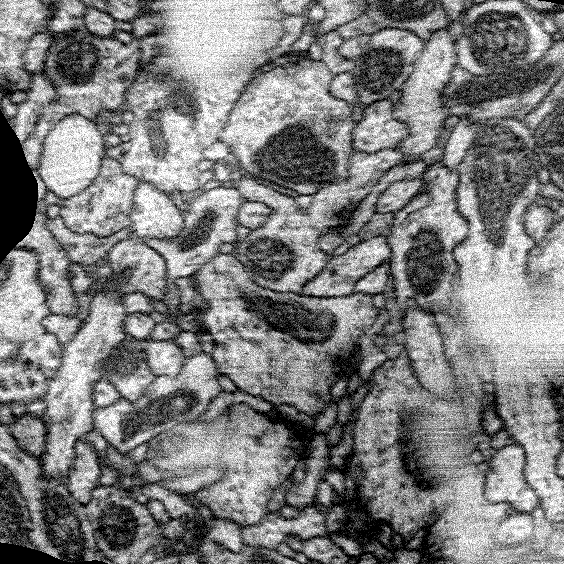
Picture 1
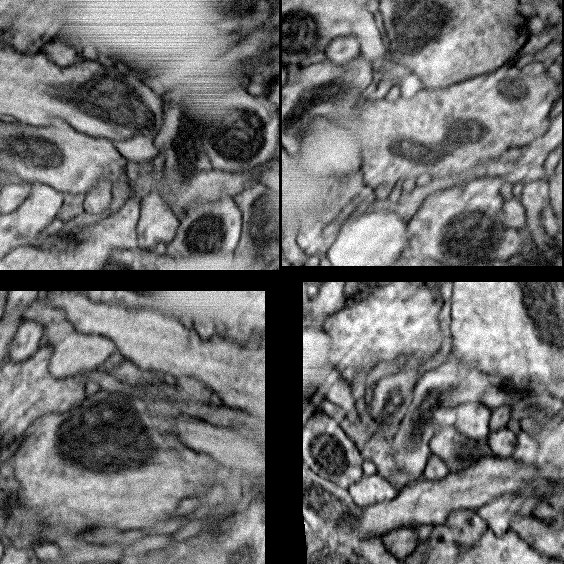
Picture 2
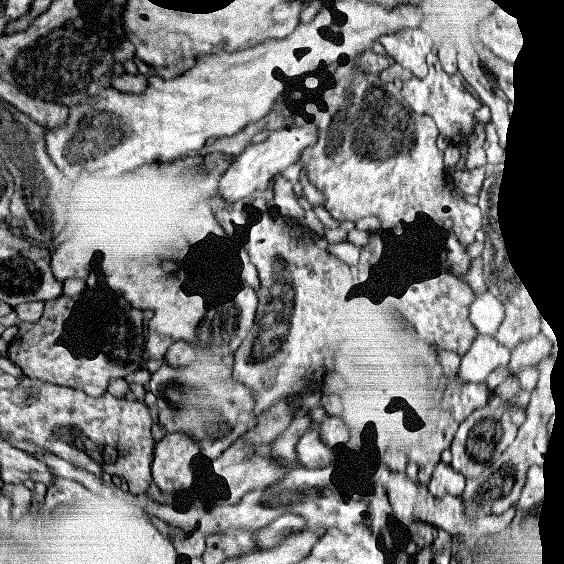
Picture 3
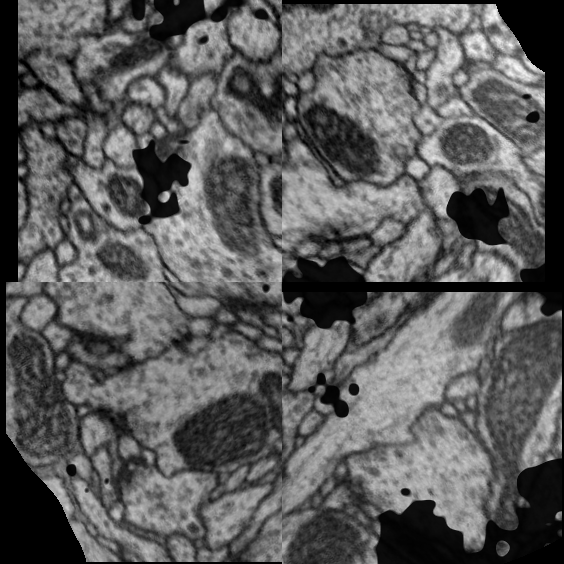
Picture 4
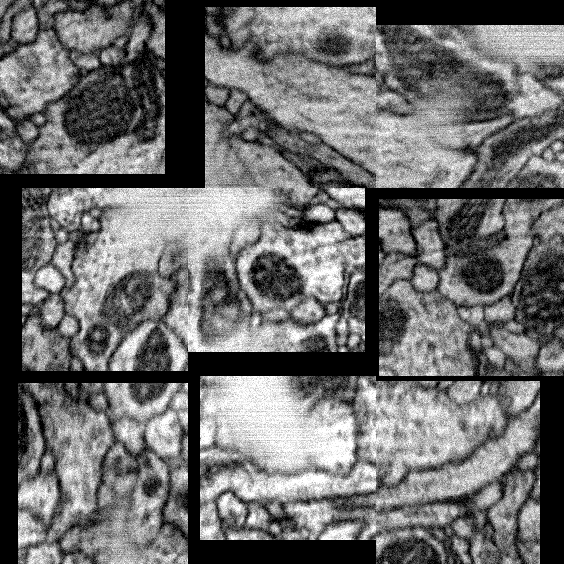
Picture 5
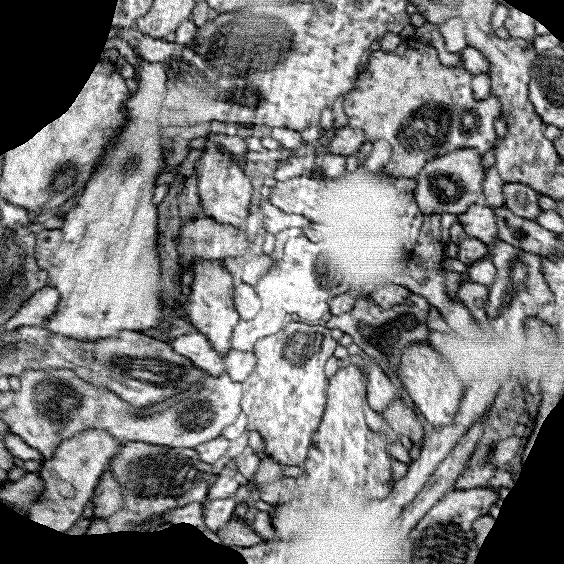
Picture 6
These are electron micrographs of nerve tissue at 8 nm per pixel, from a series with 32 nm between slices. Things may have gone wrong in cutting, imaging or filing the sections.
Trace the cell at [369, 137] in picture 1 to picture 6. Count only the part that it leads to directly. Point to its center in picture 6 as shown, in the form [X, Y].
[195, 348]

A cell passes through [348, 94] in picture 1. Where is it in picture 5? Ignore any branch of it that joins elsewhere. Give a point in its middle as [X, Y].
[474, 315]

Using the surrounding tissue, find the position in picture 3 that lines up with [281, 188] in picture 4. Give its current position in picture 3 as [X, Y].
[228, 332]

